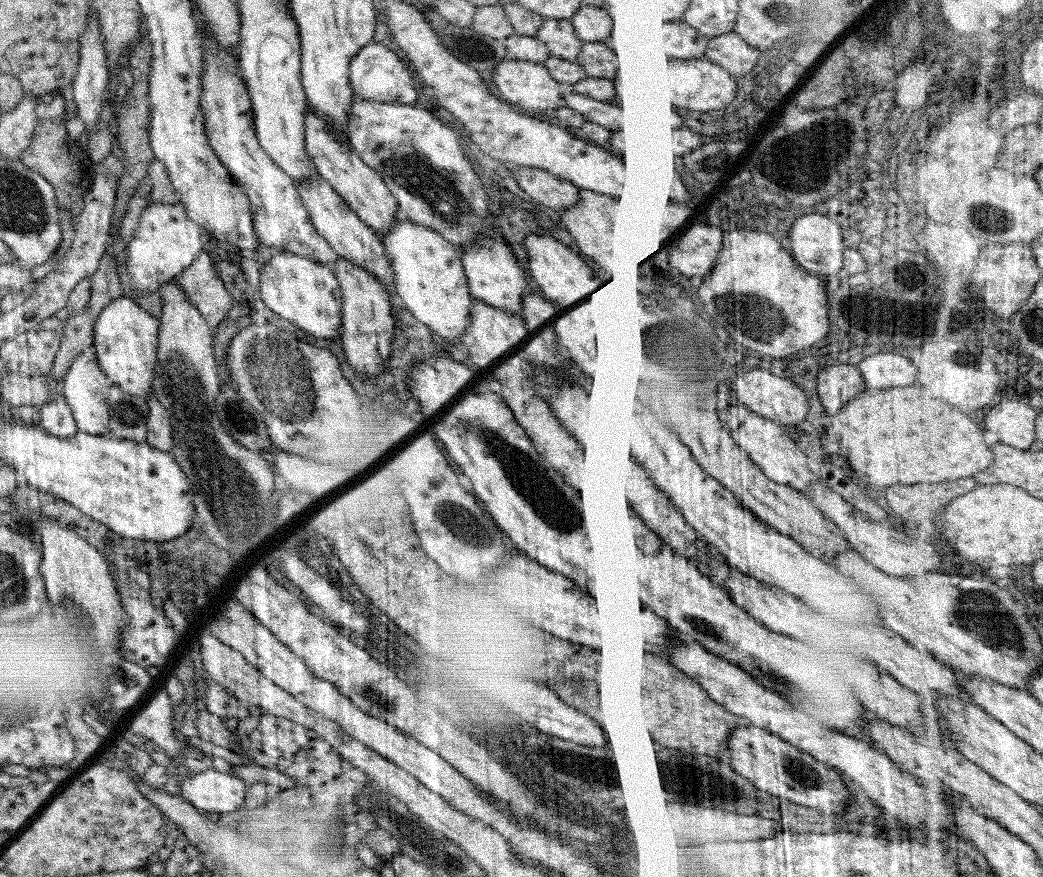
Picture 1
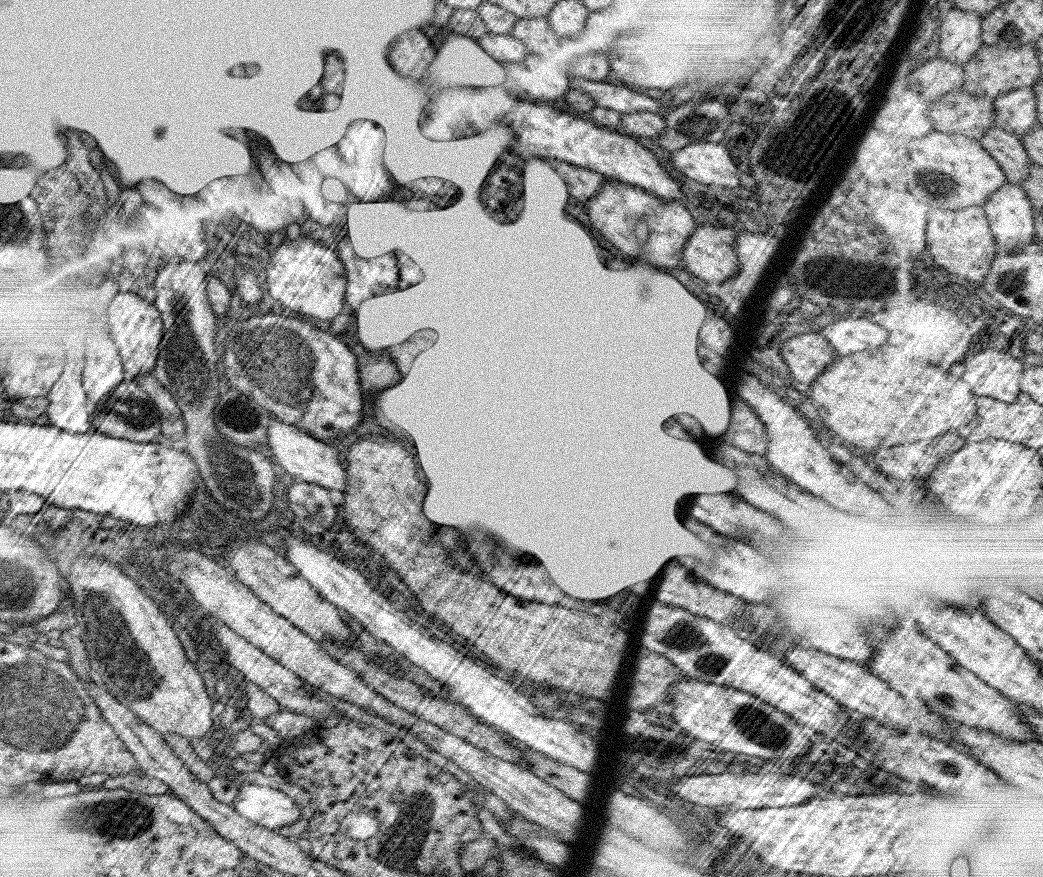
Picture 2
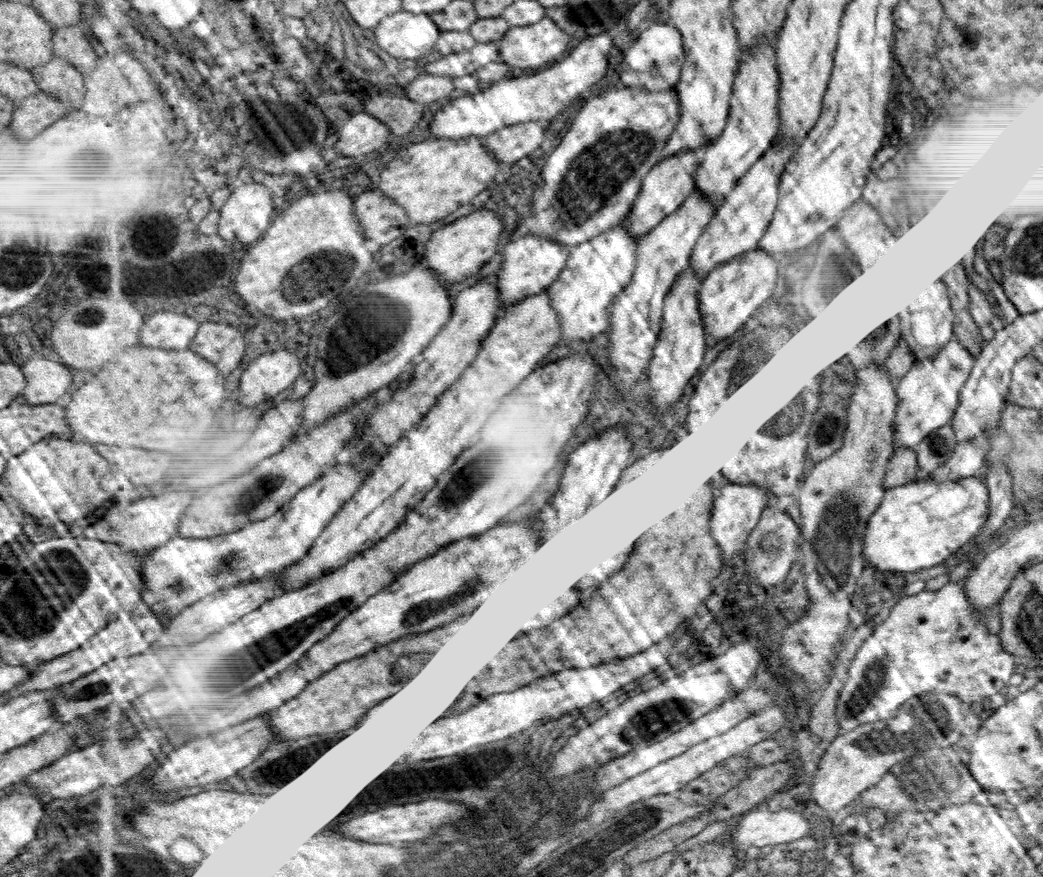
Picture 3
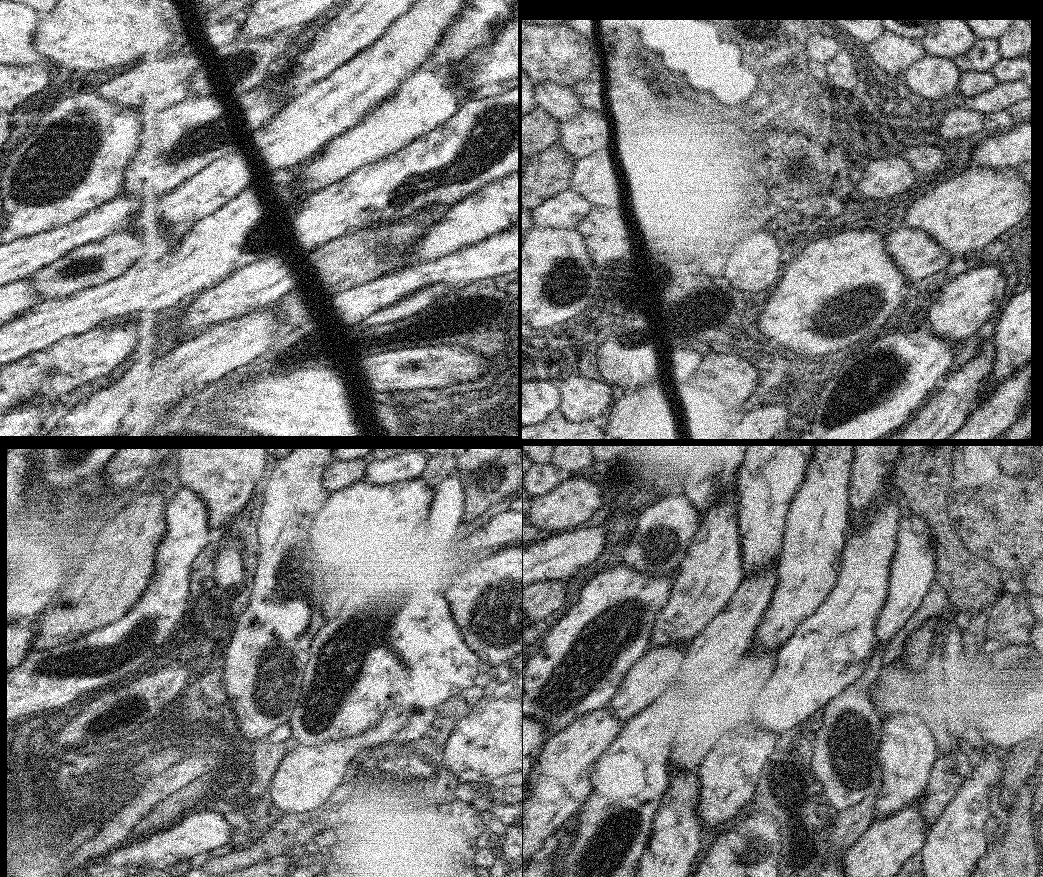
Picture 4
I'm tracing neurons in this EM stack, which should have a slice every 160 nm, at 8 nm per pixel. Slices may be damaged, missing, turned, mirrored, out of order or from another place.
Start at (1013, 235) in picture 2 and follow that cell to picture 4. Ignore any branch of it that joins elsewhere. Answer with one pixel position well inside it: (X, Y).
(562, 210)

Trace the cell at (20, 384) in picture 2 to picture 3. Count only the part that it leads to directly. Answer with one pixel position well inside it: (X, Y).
(1029, 387)

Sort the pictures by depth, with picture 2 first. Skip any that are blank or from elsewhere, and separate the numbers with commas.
2, 1, 3, 4

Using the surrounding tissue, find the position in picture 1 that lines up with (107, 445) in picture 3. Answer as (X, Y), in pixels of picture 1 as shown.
(942, 480)

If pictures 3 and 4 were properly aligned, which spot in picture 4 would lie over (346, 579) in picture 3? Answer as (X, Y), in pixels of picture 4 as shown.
(328, 151)

